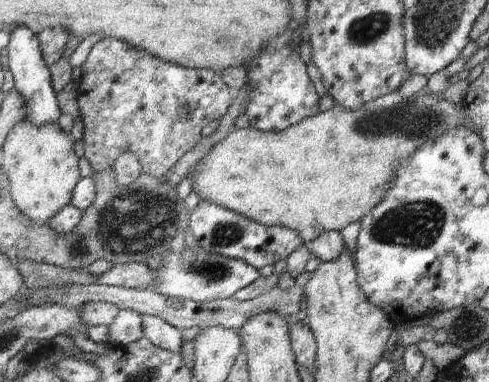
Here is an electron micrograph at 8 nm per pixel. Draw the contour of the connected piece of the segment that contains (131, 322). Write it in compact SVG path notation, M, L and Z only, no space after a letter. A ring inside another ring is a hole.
M119 310L109 325L107 338L112 346L126 345L143 337L141 314L132 310Z

